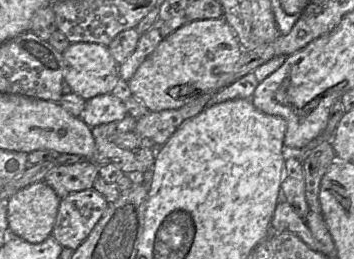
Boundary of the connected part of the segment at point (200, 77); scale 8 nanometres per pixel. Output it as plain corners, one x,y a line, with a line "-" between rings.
223,17
195,20
181,26
163,39
155,50
141,63
133,77
127,82
132,94
149,111
158,112
177,109
201,95
214,95
233,83
233,72
242,53
243,48
236,34

